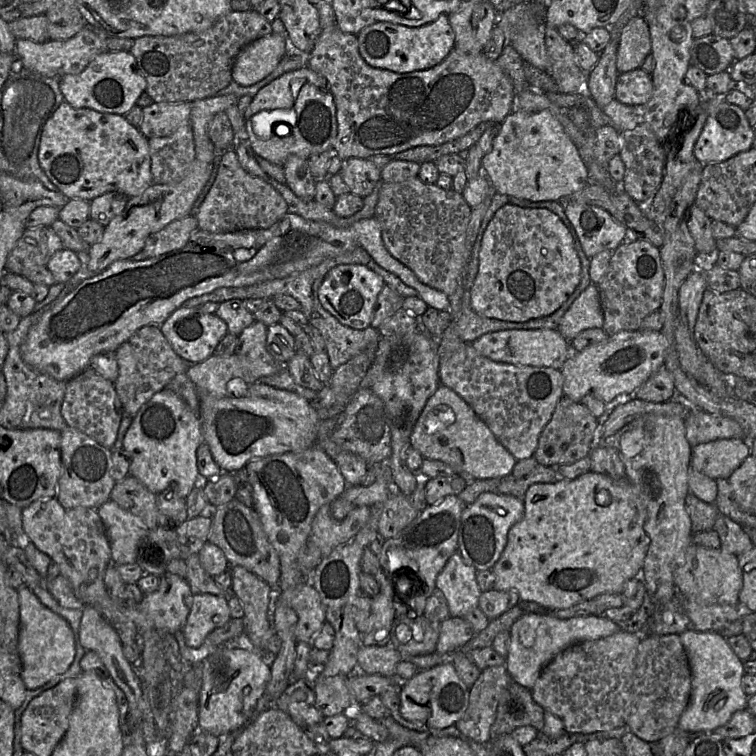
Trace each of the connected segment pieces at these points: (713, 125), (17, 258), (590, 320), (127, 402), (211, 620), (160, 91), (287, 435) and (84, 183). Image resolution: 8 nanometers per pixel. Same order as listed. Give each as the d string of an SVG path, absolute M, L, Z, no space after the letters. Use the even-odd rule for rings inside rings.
M724 97L718 98L715 109L709 114L699 138L694 146L694 156L701 164L719 163L738 153L752 148L754 128L752 128L740 107L728 103Z
M43 226L37 228L26 228L15 247L9 253L5 263L5 269L8 272L22 276L23 271L30 267L46 266L54 253L63 248L64 245L62 240L51 227Z
M591 283L565 313L557 331L563 338L572 341L586 329L602 328L603 323L598 287Z
M159 326L142 327L115 354L119 368L115 390L124 412L131 416L135 416L153 395L165 389L176 375L187 372L190 366L175 353Z
M194 594L182 629L185 643L191 648L199 648L209 633L224 626L230 619L228 597Z
M231 10L200 32L171 36L141 36L130 52L146 79L146 91L154 102L189 102L215 96L232 78L235 59L242 48L273 33L271 22L259 12Z
M260 381L253 383L243 397L204 397L200 401L200 420L203 440L215 462L226 473L235 473L261 457L311 447L316 443L321 423L308 400Z
M64 100L44 125L38 158L52 183L71 199L92 200L109 191L134 197L153 184L148 140L124 115L75 108Z

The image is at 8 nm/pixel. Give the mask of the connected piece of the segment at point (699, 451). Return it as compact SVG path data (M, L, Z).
M749 440L710 441L692 447L690 469L714 480L728 479L750 454Z

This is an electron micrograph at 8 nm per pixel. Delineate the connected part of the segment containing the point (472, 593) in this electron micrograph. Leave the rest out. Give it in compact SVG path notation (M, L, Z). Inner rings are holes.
M456 551L447 560L436 578L439 589L448 604L452 617L462 617L478 607L481 590L476 582L477 569L466 564Z

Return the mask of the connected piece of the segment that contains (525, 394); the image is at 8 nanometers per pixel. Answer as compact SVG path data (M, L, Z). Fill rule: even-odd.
M465 342L449 358L439 362L439 379L441 385L455 391L474 410L517 460L534 455L539 436L563 397L563 376L559 370L498 363L478 354L471 343Z

